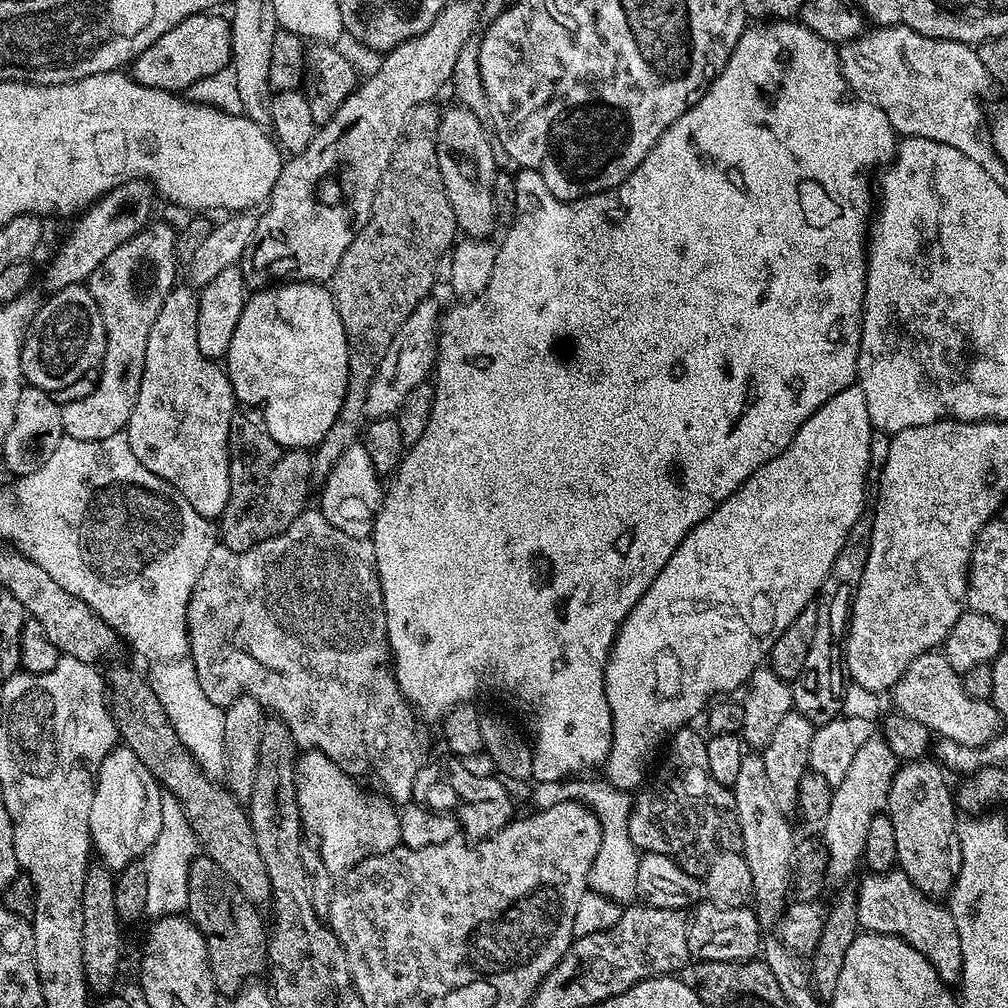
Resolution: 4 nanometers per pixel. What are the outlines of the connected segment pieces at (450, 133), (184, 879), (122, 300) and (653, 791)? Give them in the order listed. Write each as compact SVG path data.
M461 106L453 107L443 109L436 135L438 170L446 186L446 198L450 198L450 210L454 210L457 229L468 238L488 238L498 228L494 210L494 178L498 165L492 153L493 141L488 132L484 133L478 118L480 116L475 111Z
M163 795L162 830L158 830L158 838L148 847L143 857L146 866L146 906L147 915L159 918L169 914L180 914L188 907L188 871L198 855L198 841L194 830L184 824L180 809L173 804L176 797Z
M149 223L90 274L86 282L88 293L96 300L106 330L106 350L100 367L100 380L90 394L67 401L61 407L65 436L79 440L101 440L121 435L130 422L146 362L146 341L150 326L162 310L162 302L177 287L177 229L168 224Z
M685 726L679 732L672 733L663 756L656 777L654 772L651 779L635 793L636 801L631 801L628 813L630 838L637 849L644 852L661 852L677 858L707 857L717 851L716 843L720 835L727 828L736 828L732 790L722 786L722 782L710 774L706 759L706 739L703 735L699 736L692 726Z

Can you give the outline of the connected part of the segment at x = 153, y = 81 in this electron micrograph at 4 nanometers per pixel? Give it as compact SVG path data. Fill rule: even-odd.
M211 11L199 12L178 22L174 30L166 30L166 34L162 34L154 46L146 46L146 50L136 57L130 68L131 75L139 84L180 94L203 76L218 74L229 67L233 63L232 25L225 17L223 20L220 16L212 15L216 14Z

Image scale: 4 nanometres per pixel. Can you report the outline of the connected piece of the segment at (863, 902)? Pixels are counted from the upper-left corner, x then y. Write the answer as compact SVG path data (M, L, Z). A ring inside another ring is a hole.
M891 870L883 875L868 874L856 888L857 922L865 932L877 932L883 936L896 936L912 944L934 966L945 984L952 986L960 979L962 970L962 942L960 931L951 911L939 899L928 896L906 873Z

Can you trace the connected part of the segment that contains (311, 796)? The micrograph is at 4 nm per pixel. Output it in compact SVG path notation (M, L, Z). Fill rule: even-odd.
M308 750L304 757L295 761L295 784L297 806L300 808L300 822L303 831L313 836L315 847L320 850L322 862L333 874L343 874L358 862L374 854L401 847L400 816L387 795L375 796L364 788L359 788L357 781L342 771L324 751Z

